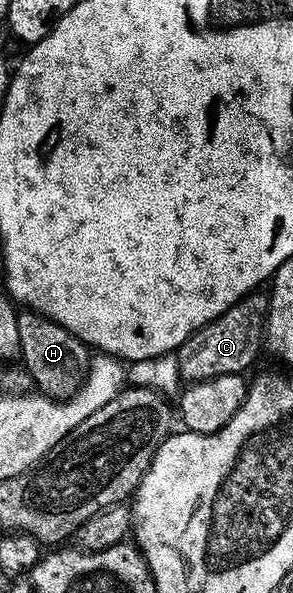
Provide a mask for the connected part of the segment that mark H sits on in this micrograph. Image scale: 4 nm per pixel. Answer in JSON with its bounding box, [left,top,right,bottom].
[18,312,90,400]

